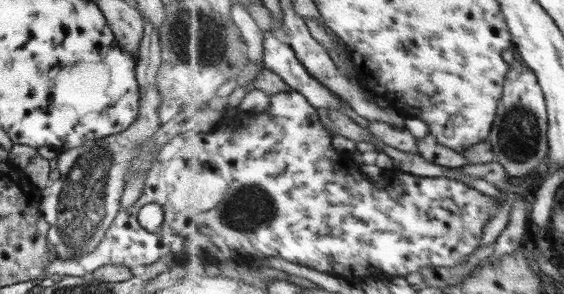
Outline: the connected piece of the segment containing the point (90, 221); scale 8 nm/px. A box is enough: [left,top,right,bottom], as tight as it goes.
[39,19,169,258]

